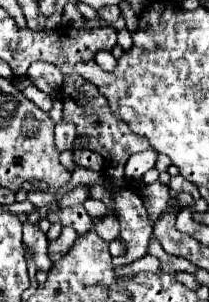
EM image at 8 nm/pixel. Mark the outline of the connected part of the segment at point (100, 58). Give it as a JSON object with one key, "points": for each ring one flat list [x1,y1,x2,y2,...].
{"points":[[99,51,99,53,95,55,95,61,97,61,97,65,99,65,101,69,105,69,105,71,113,71,115,65,117,65,115,57,111,55,111,51]]}

